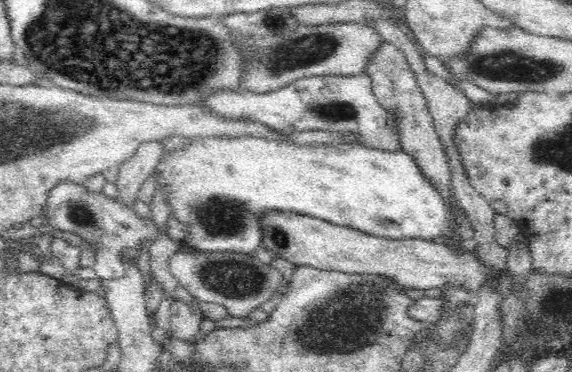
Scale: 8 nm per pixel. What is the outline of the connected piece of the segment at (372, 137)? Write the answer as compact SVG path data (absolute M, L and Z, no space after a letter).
M367 72L346 77L305 76L265 94L250 90L219 90L199 105L219 117L255 121L279 133L310 130L355 133L357 141L364 147L393 152L401 149L397 131L388 128L387 112L373 94L373 83Z

